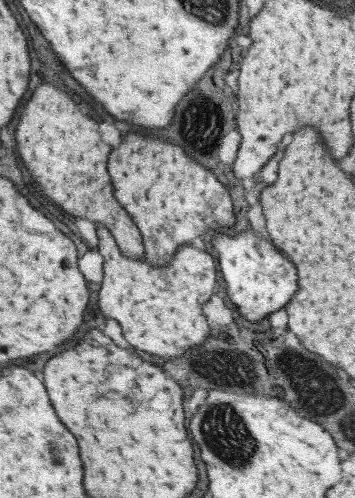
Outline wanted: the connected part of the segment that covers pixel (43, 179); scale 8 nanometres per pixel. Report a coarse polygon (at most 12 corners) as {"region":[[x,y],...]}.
{"region":[[44,83],[20,109],[18,153],[64,211],[130,259],[142,235],[114,199],[110,145]]}

